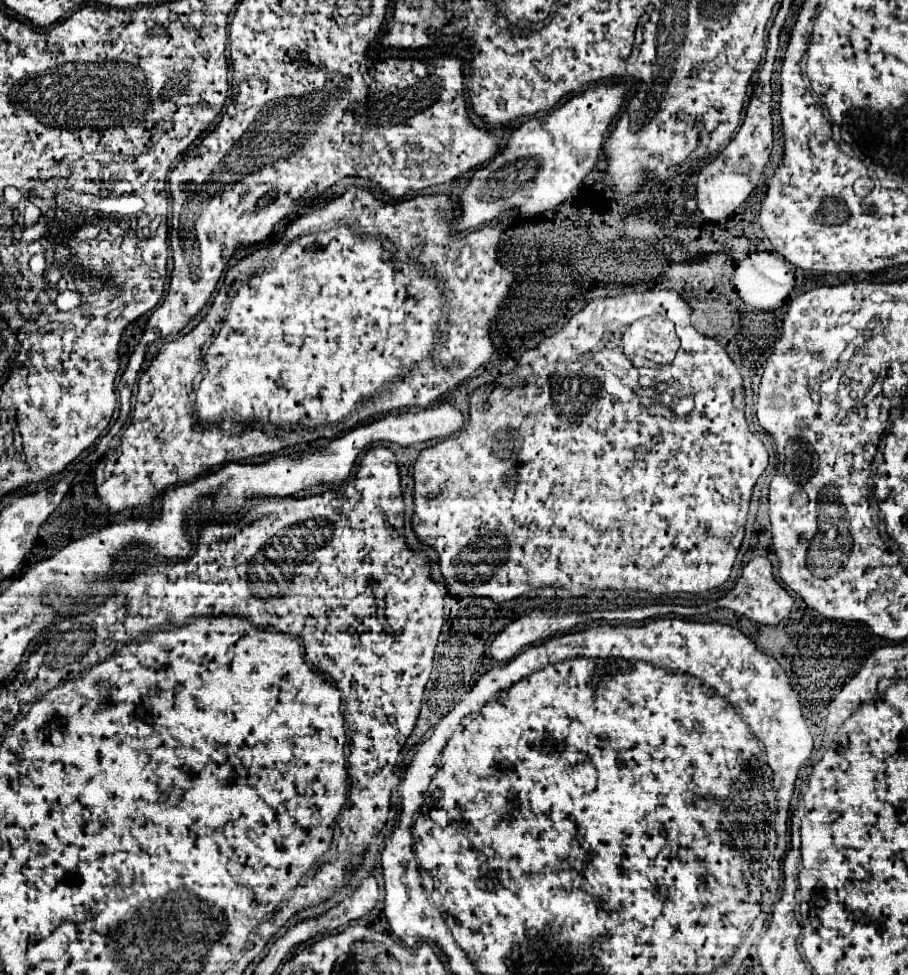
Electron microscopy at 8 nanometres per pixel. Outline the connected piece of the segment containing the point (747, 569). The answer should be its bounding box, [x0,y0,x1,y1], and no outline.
[715,557,795,625]

